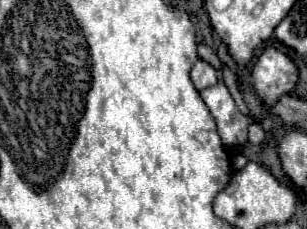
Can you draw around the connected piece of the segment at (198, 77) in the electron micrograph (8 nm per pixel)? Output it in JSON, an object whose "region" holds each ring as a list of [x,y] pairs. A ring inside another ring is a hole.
{"region":[[[197,61],[195,65],[193,65],[193,69],[191,69],[191,81],[193,81],[193,85],[201,91],[201,89],[207,89],[207,87],[211,87],[211,85],[215,85],[217,83],[217,71],[209,65],[209,63],[205,63],[205,61]]]}

